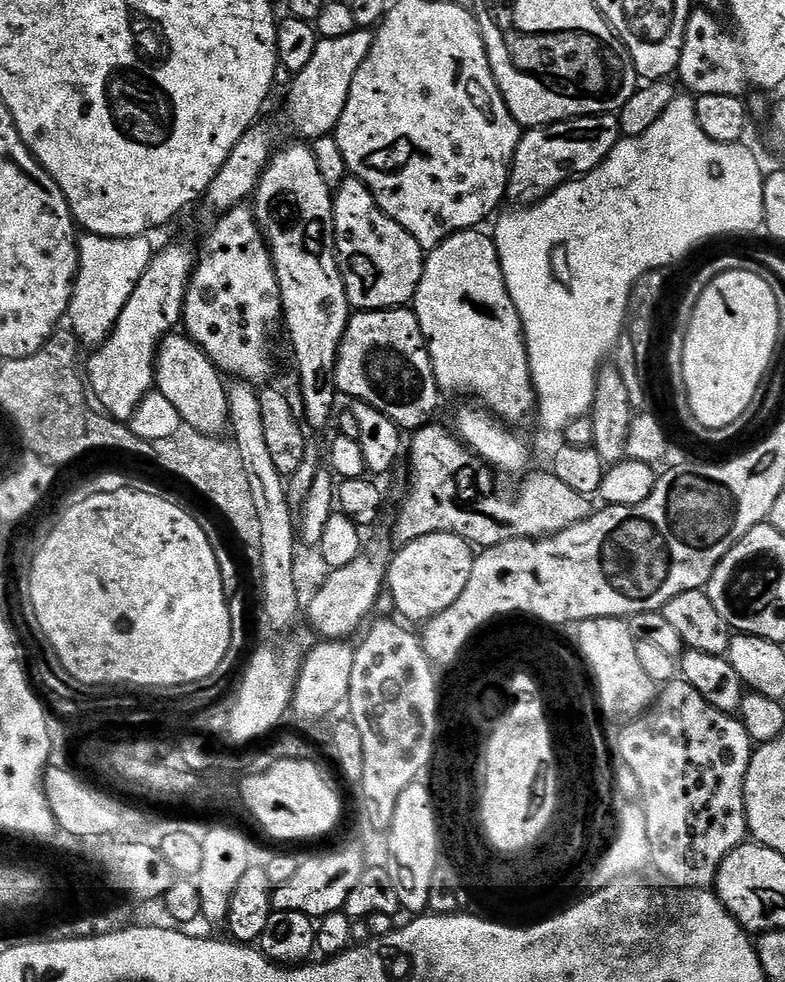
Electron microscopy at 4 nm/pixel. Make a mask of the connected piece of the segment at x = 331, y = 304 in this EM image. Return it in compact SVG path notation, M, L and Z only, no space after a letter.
M295 142L289 148L275 153L268 167L260 175L260 185L256 187L254 211L268 249L272 251L274 270L280 287L280 306L283 327L288 327L288 336L294 350L298 368L298 384L302 398L302 416L311 428L322 428L330 420L334 404L338 399L336 390L336 368L338 348L342 334L346 334L350 305L344 289L344 279L340 264L336 261L336 239L334 238L334 210L332 209L333 189L322 178L318 162L314 162L311 147L304 142Z

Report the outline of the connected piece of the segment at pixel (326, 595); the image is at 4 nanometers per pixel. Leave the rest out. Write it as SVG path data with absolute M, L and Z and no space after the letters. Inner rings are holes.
M376 548L373 552L365 551L354 558L348 566L329 571L315 593L310 596L306 604L306 616L312 623L312 628L317 632L317 637L324 640L347 641L360 628L360 623L373 615L376 600L385 591L386 577L388 575L388 561L390 552L384 548Z

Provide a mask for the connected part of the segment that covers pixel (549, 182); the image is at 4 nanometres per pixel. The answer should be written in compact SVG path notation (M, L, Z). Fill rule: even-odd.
M603 112L597 116L579 116L573 120L563 120L562 122L527 129L521 135L518 150L512 159L512 169L508 175L507 199L513 200L513 205L516 206L539 204L565 181L575 180L587 172L593 172L612 153L614 146L619 144L621 139L619 115L610 112Z

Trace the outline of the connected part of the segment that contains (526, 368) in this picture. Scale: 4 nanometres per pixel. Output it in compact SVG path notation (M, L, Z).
M469 230L466 232L455 232L452 236L440 242L436 248L427 253L422 270L422 278L418 282L418 290L414 297L414 311L418 318L418 326L422 326L422 334L428 343L428 353L430 362L434 366L434 378L440 387L441 393L452 396L477 396L479 403L487 408L497 420L504 421L509 426L520 426L528 415L537 411L536 391L532 385L532 375L530 374L530 362L528 361L528 351L524 341L524 327L520 321L518 310L514 306L514 298L510 298L510 290L506 290L506 282L502 274L500 265L500 255L496 249L496 241L491 235L488 236L484 230Z

